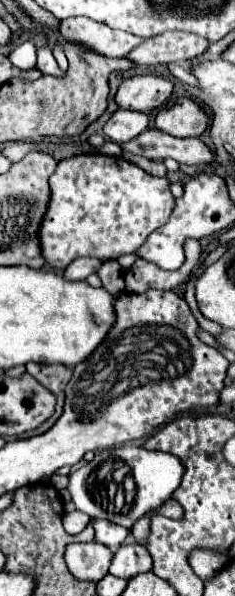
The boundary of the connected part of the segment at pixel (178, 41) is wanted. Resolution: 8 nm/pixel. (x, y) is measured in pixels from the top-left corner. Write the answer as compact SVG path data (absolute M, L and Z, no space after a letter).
M165 31L161 35L145 39L131 53L127 53L127 59L137 65L159 65L159 63L171 63L171 61L185 63L189 59L203 55L207 47L209 47L209 41L195 33Z

